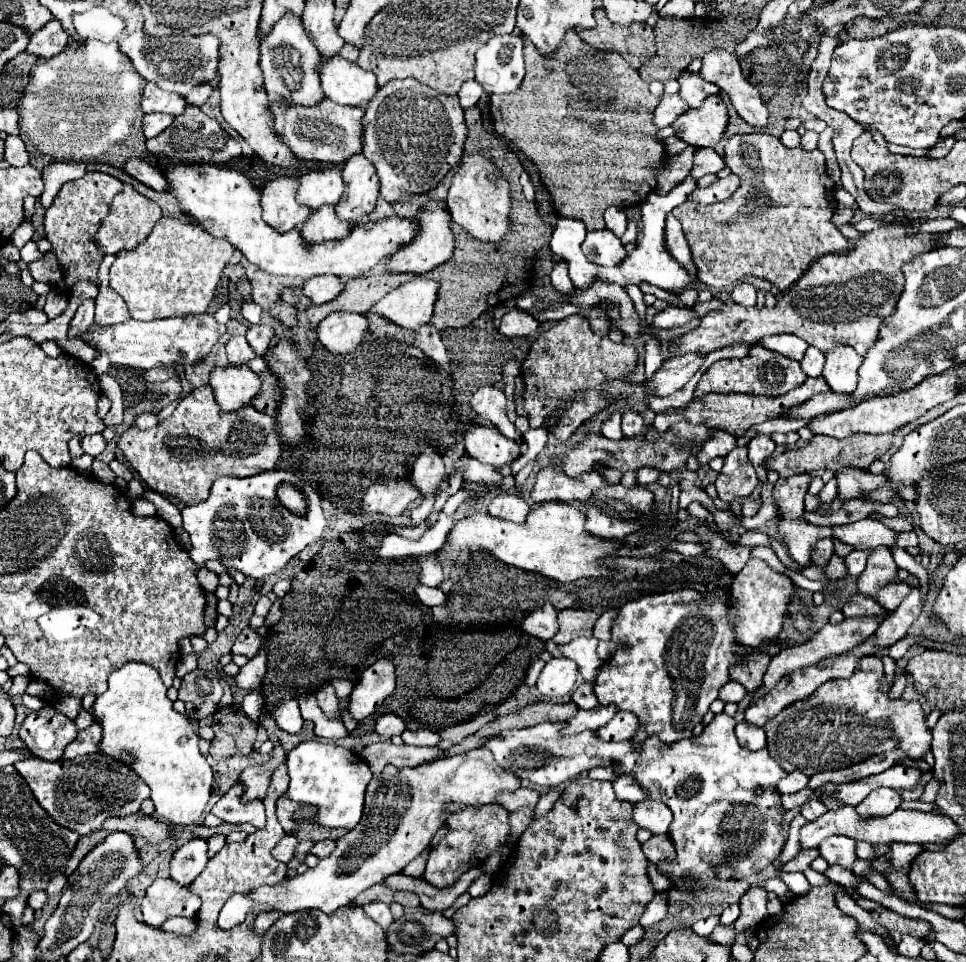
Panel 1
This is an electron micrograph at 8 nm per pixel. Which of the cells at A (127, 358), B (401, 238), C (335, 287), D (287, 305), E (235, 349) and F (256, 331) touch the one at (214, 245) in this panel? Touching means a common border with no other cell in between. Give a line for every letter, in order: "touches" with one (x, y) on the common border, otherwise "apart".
A: touches (169, 316)
B: touches (213, 235)
C: apart
D: apart
E: apart
F: apart

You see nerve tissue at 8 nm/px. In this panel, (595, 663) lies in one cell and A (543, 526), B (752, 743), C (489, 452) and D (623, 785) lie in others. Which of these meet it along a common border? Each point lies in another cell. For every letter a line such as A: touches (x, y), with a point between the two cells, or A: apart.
A: apart
B: apart
C: apart
D: apart

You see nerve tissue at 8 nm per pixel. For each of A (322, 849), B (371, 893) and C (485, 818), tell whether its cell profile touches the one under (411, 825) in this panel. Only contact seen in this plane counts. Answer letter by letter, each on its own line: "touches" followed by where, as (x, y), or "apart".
A: touches (330, 852)
B: touches (364, 890)
C: touches (450, 812)

